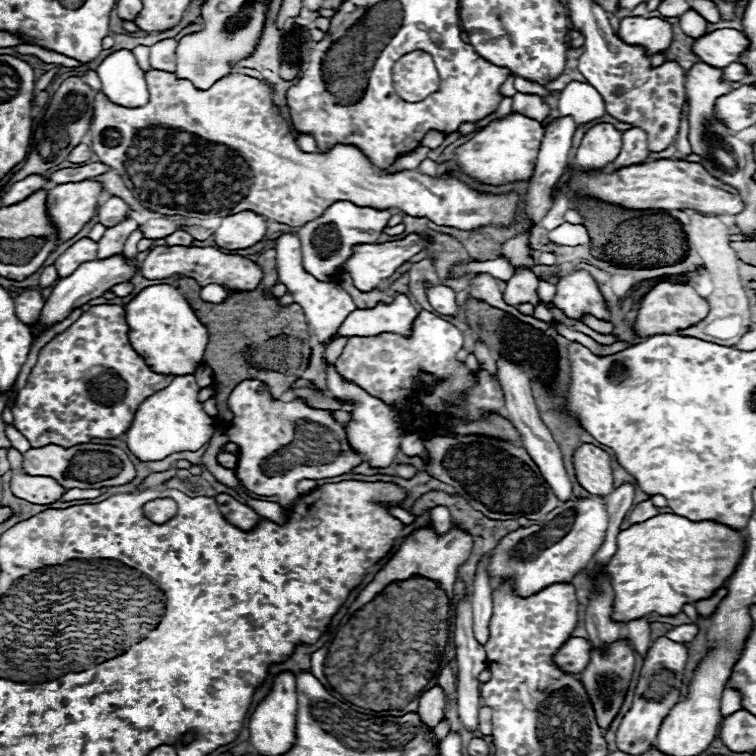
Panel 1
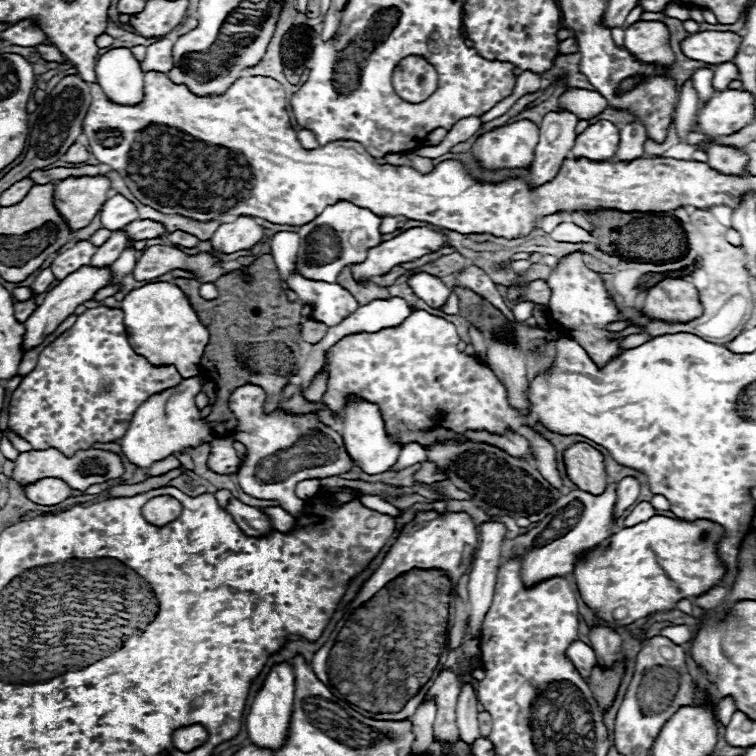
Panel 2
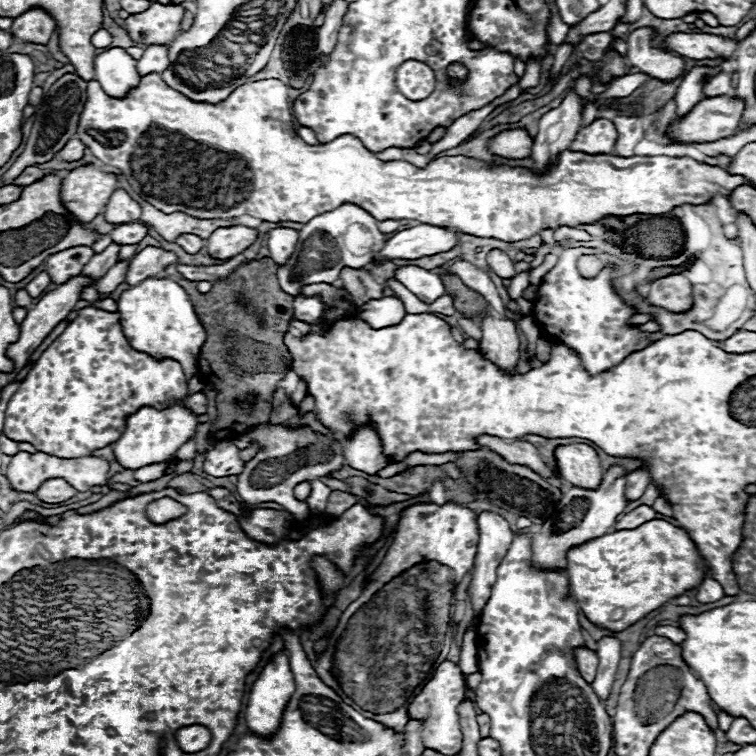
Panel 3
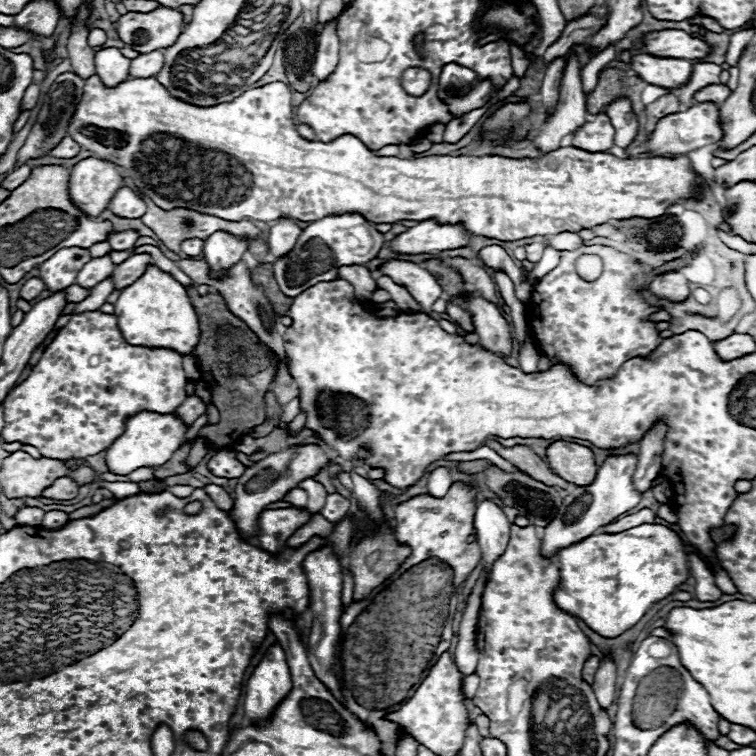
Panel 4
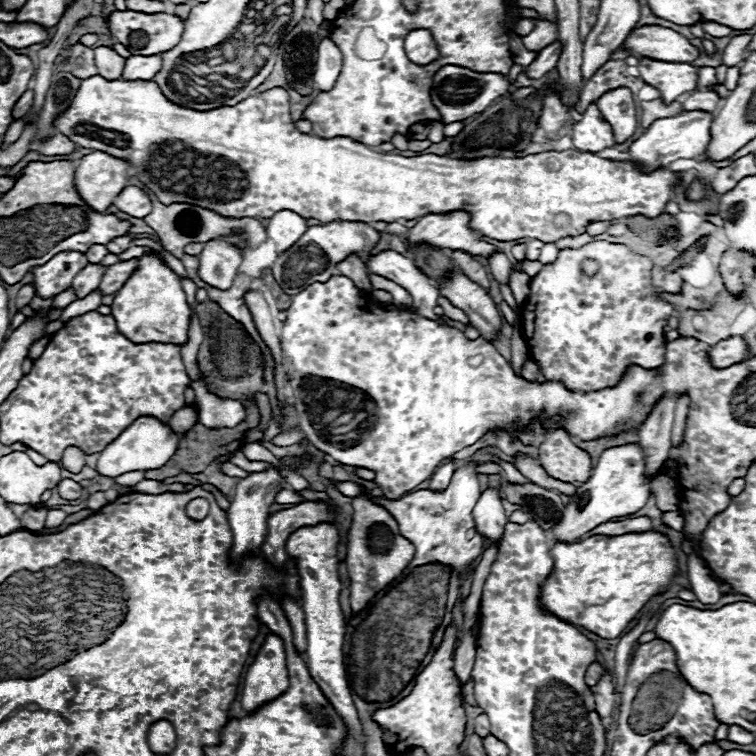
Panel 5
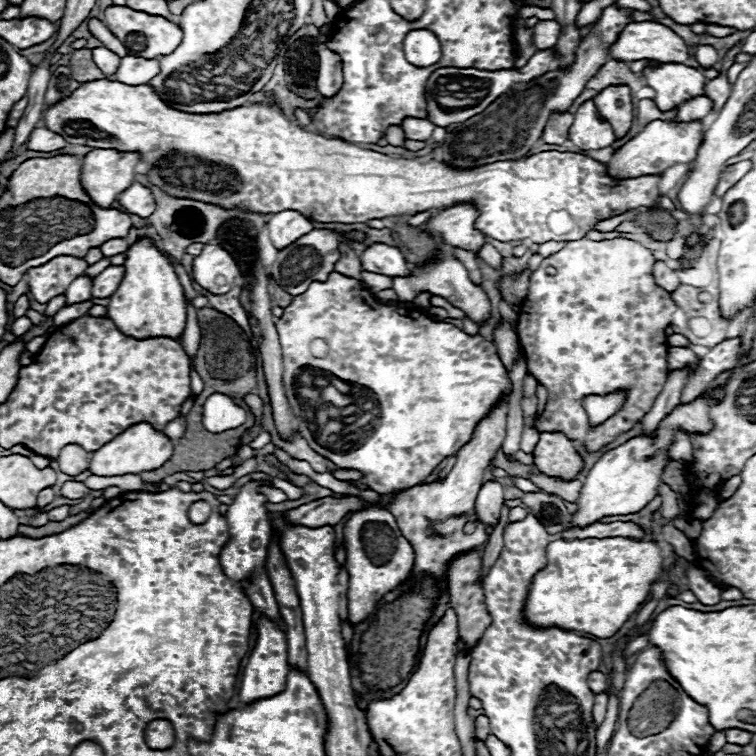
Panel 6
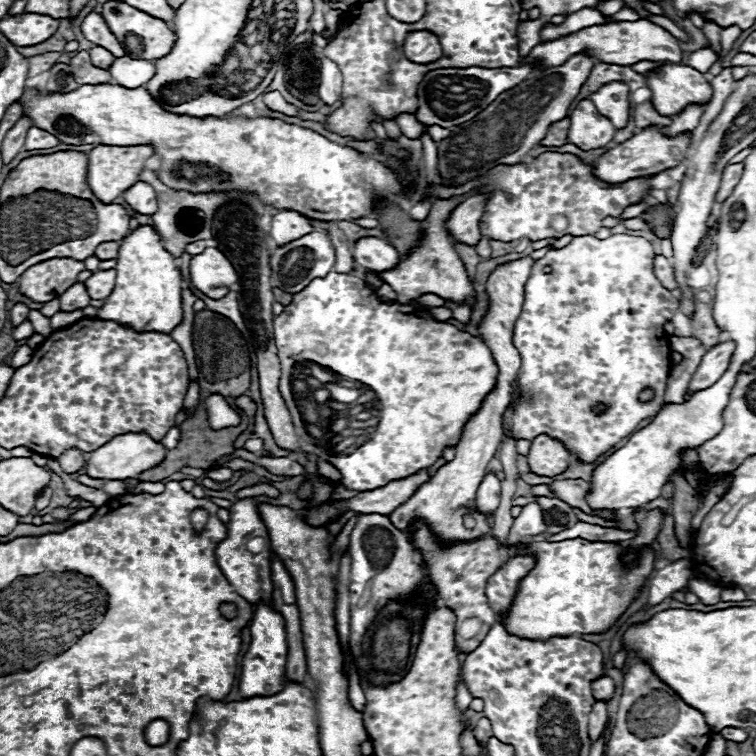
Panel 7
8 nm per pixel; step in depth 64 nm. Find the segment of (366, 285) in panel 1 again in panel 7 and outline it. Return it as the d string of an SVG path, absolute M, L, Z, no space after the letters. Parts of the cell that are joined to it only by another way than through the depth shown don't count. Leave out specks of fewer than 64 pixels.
M470 196L450 212L444 226L454 242L462 242L468 246L476 246L480 242L482 234L478 222L482 218L484 204L486 196Z

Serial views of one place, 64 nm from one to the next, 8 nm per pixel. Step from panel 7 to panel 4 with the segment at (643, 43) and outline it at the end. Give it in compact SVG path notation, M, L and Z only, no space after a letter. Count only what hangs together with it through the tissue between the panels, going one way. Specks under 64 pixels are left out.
M660 30L660 32L650 32L644 36L644 50L654 56L694 60L694 58L708 56L710 44L682 30Z

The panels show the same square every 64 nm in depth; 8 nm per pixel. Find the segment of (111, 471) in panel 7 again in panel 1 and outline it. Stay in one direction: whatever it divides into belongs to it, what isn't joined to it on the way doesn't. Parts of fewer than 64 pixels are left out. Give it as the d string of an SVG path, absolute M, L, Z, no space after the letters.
M192 374L174 376L174 380L160 392L146 398L134 414L134 422L126 432L126 442L132 454L142 462L162 460L174 452L198 450L214 436L214 420L204 412L198 400L200 386Z

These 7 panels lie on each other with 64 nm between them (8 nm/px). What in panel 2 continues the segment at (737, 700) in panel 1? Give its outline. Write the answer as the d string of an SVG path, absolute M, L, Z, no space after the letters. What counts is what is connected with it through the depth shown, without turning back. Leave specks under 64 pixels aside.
M726 696L726 698L720 698L718 700L718 720L726 726L732 718L732 714L736 712L736 704L734 704L734 698Z

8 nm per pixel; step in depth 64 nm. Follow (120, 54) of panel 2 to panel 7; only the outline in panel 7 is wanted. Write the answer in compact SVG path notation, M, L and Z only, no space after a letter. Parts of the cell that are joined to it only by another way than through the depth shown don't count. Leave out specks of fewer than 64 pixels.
M94 46L94 48L90 48L88 52L90 52L92 64L98 66L98 68L104 68L104 70L108 70L108 68L114 64L114 60L116 60L116 58L112 56L112 52L108 52L108 50L102 48L102 46Z

